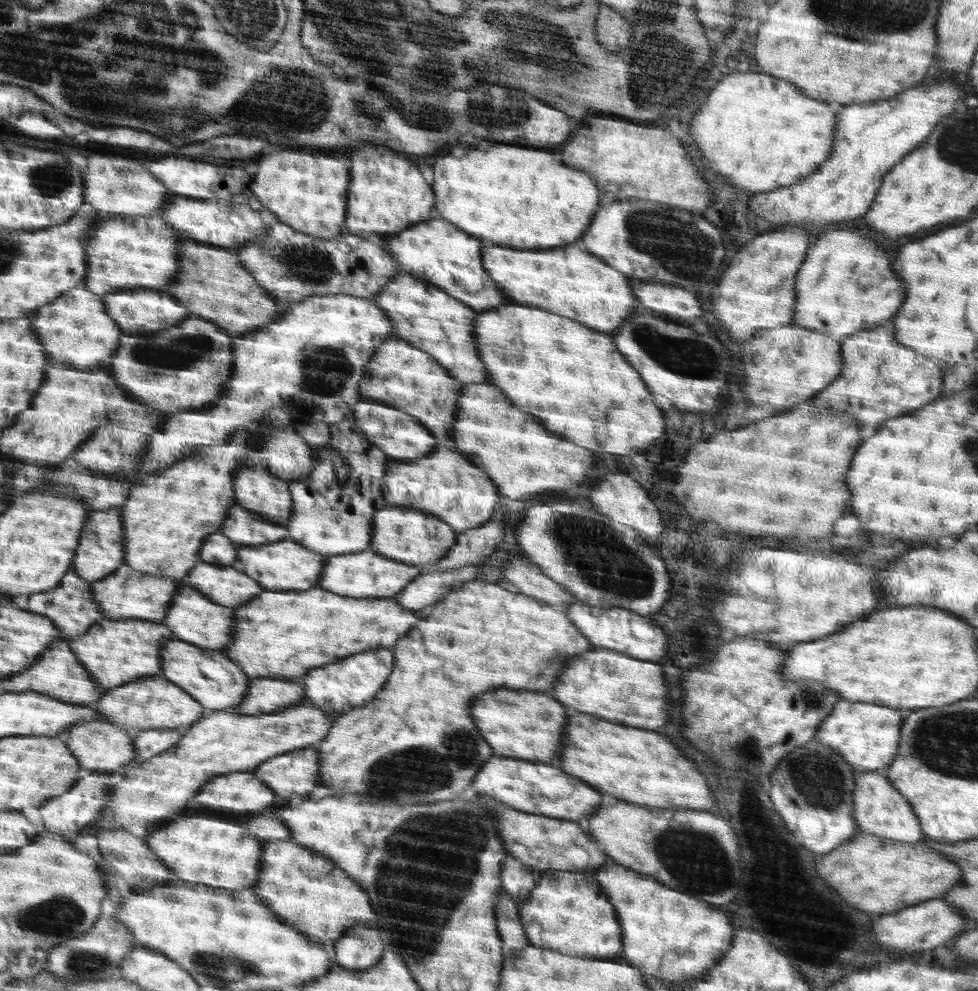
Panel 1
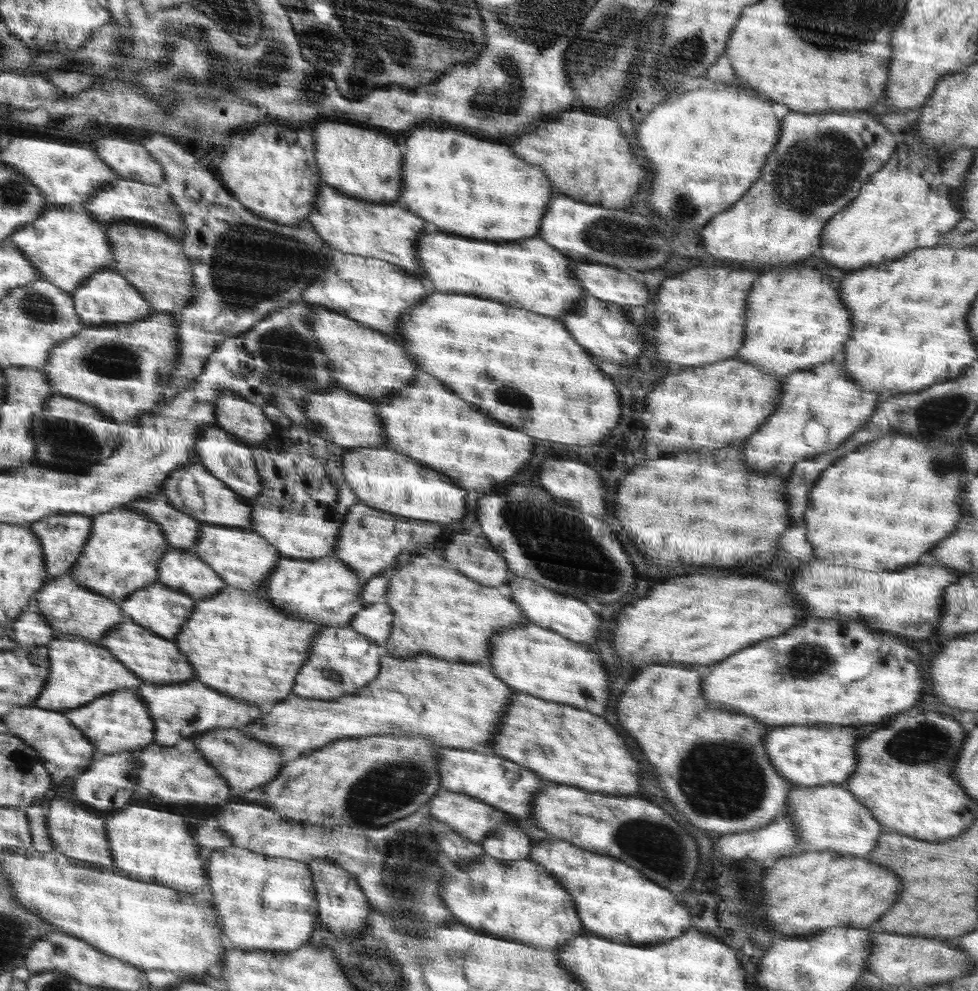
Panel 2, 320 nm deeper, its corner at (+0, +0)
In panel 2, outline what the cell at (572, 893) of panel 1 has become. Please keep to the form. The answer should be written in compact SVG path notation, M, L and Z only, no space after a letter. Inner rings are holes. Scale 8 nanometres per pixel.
M482 856L478 862L462 866L461 875L444 874L439 896L460 924L534 947L556 950L586 931L576 902L557 876L531 859L506 862Z

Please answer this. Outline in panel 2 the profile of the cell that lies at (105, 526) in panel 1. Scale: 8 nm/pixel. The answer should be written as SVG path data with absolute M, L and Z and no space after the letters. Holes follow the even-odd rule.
M58 513L49 517L41 518L29 524L29 529L40 538L41 545L44 547L46 570L50 570L48 576L60 576L72 569L80 552L88 544L92 536L93 519L92 517L80 513Z

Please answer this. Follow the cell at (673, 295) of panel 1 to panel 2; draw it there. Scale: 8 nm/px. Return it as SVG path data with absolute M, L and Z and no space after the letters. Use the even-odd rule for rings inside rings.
M574 263L573 274L586 293L622 306L649 306L651 297L642 280L602 263Z

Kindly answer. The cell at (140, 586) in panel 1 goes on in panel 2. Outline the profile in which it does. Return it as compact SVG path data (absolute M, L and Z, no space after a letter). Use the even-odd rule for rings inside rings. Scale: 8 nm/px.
M63 574L56 576L52 582L42 586L38 592L38 610L46 618L48 624L60 634L78 634L92 641L99 641L104 634L110 632L114 626L124 621L124 611L120 603L112 602L104 596L94 594L85 586L78 586L73 578Z

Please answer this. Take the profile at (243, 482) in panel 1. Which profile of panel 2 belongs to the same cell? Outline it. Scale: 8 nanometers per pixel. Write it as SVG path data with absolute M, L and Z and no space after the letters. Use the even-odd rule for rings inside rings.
M208 425L208 428L200 430L200 438L198 438L195 448L197 449L197 462L221 479L225 486L237 495L240 494L251 499L261 493L261 475L256 472L252 450L248 446L240 444L238 440L232 440L232 436L228 432L216 428L216 425Z

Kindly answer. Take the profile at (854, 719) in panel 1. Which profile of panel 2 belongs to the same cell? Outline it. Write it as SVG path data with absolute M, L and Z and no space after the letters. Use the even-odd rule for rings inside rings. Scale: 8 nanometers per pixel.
M819 724L775 727L765 734L763 746L770 764L792 785L817 787L844 783L857 769L857 744L861 742L859 726Z

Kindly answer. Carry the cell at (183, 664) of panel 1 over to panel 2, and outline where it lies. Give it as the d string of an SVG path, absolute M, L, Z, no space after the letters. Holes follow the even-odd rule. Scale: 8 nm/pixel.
M124 618L121 624L118 624L104 634L99 640L102 646L106 647L128 670L139 676L144 683L154 683L155 685L172 685L178 682L184 682L192 678L192 666L188 660L178 652L176 642L170 642L166 638L154 636L148 632L146 627Z

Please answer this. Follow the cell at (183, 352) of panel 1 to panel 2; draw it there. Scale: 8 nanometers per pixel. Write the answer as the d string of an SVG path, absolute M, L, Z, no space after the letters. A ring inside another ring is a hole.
M150 313L136 322L123 322L100 325L87 325L81 328L70 340L53 346L49 361L43 370L50 378L54 395L77 399L90 406L97 406L106 418L119 422L122 430L132 424L132 416L144 417L163 402L166 388L170 386L169 372L176 368L179 355L175 320L169 313Z

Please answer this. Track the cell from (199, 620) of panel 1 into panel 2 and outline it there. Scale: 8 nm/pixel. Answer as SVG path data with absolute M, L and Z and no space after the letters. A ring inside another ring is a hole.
M156 582L145 589L132 593L132 596L128 596L120 605L125 618L152 630L154 634L162 634L162 638L174 638L178 634L178 630L182 628L182 624L192 614L194 600L196 599L183 591L177 591L173 587L167 587L161 582Z

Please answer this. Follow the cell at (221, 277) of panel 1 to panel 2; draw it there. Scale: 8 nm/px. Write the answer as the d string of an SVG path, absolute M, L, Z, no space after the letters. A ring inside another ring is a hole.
M125 222L105 226L105 233L113 248L113 268L144 295L154 313L170 314L192 301L193 266L185 256L179 239L162 230L142 228Z

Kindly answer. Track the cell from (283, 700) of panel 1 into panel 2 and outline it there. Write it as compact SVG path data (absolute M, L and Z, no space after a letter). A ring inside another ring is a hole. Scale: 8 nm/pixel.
M200 682L172 685L142 683L136 691L145 699L145 705L149 707L149 713L152 714L153 723L156 726L156 742L160 746L174 747L179 740L188 740L194 735L200 735L217 727L244 726L256 716L262 716L260 712L268 710L266 705L256 706L222 696L220 692L206 688Z

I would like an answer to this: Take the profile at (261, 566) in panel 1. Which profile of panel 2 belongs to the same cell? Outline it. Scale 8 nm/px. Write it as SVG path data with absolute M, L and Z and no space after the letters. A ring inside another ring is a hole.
M201 523L197 544L192 551L209 563L228 586L250 592L258 592L271 570L282 556L262 535L251 528L229 527Z

